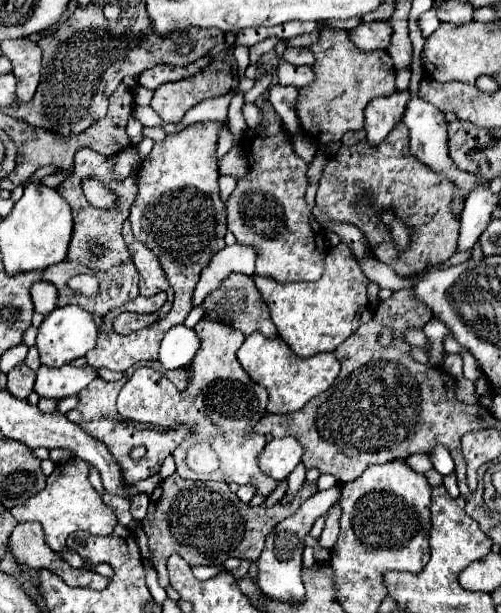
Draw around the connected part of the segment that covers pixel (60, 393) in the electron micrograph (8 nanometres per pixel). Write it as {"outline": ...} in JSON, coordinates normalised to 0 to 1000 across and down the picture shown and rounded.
{"outline":[[[128,594],[120,600],[96,600],[80,597],[68,639],[80,649],[104,649],[104,653],[124,653],[136,646],[152,646],[172,626],[180,626],[196,613],[192,600],[184,597],[164,597],[148,600],[140,594]]]}

